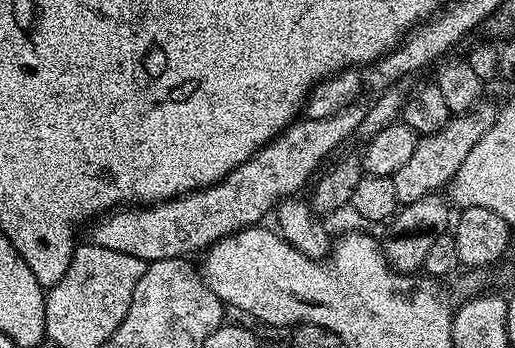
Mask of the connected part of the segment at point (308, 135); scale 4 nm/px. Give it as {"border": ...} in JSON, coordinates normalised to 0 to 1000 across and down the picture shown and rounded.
{"border":[[[689,302],[629,342],[581,339],[414,537],[320,572],[315,583],[223,601],[196,621],[173,655],[173,684],[202,716],[225,716],[225,727],[272,739],[285,759],[313,744],[377,739],[369,733],[383,721],[384,730],[398,724],[400,713],[435,681],[507,644],[515,632],[509,626],[530,609],[542,575],[573,563],[583,537],[594,523],[600,529],[612,511],[610,489],[678,388],[693,379],[703,322],[705,310]]]}

